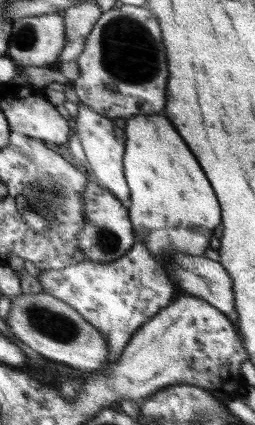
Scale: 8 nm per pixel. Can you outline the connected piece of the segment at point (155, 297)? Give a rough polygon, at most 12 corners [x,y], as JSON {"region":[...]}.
{"region":[[138,240],[113,263],[34,271],[106,338],[114,363],[174,300]]}

